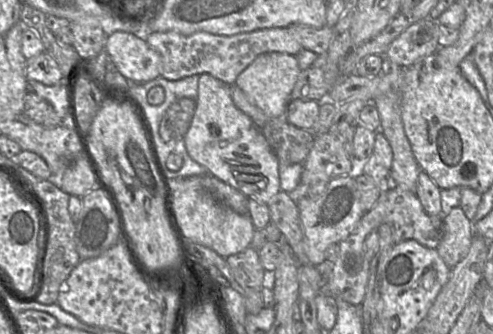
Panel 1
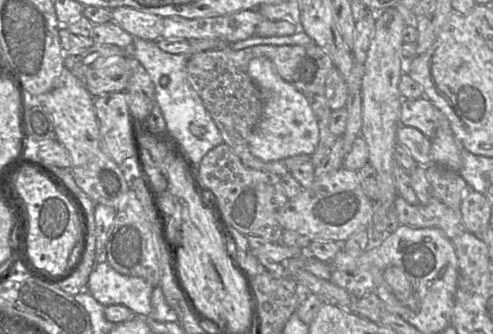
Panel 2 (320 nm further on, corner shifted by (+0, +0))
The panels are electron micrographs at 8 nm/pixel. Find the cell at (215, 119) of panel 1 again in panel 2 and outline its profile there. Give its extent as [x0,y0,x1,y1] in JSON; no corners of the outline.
[247,57,319,162]

